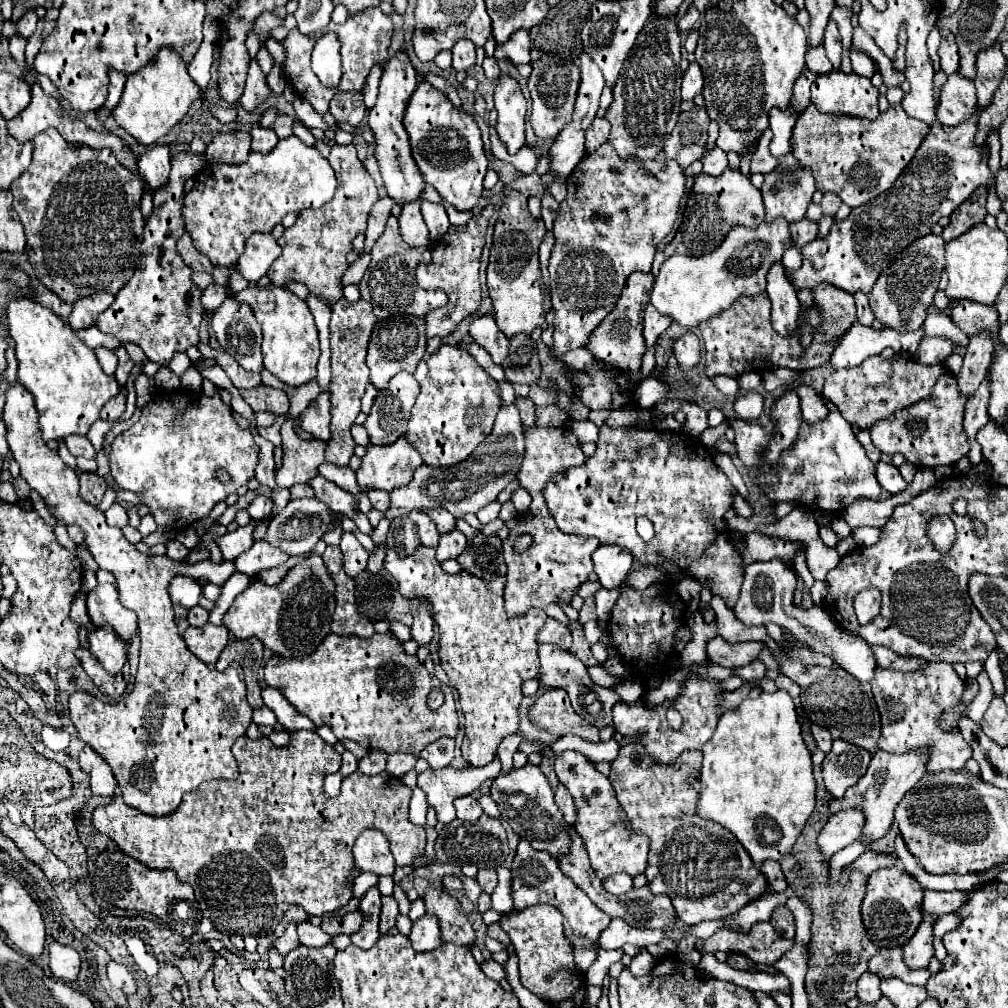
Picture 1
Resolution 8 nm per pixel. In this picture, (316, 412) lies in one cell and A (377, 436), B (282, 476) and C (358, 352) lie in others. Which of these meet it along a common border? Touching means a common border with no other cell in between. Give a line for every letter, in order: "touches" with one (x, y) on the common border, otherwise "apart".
A: apart
B: touches (319, 439)
C: touches (330, 415)

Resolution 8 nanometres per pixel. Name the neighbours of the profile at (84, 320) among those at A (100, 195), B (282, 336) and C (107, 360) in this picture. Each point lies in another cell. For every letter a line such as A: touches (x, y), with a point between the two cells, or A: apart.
A: touches (93, 293)
B: apart
C: apart

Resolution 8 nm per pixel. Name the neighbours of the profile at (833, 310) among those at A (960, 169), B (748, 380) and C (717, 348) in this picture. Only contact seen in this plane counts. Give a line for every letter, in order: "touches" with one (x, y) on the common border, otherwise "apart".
A: touches (834, 285)
B: apart
C: touches (821, 311)

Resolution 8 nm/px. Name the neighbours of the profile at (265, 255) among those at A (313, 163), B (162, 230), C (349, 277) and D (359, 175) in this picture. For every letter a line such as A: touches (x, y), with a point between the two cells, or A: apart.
A: touches (246, 240)
B: apart
C: apart
D: touches (277, 257)

